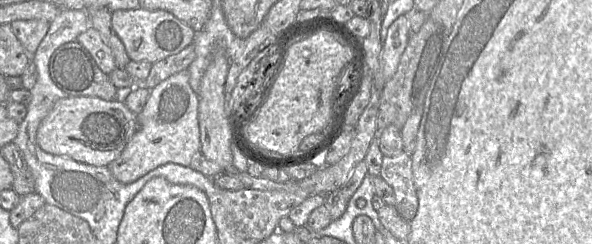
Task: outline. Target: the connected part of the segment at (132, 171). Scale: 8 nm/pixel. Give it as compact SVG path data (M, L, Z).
M186 69L171 75L150 90L143 110L137 114L136 132L120 156L106 167L108 167L113 177L120 183L129 184L166 163L189 166L193 156L199 151L198 95L189 84L189 72Z

